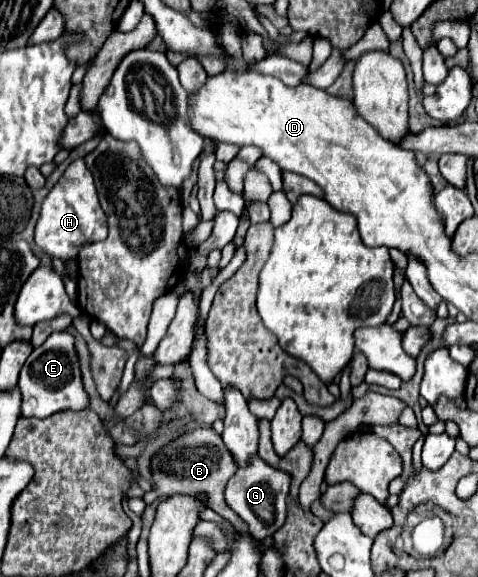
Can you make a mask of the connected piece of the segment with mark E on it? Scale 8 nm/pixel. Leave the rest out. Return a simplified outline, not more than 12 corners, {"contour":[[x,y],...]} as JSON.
{"contour":[[53,333],[19,375],[25,417],[85,409],[75,339]]}

